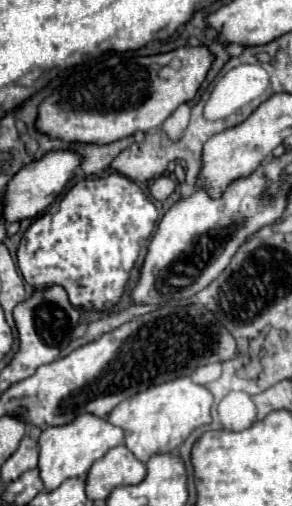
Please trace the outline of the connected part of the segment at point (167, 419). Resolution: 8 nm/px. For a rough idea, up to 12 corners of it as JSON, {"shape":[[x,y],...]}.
{"shape":[[190,377],[128,397],[108,421],[146,463],[212,421]]}

